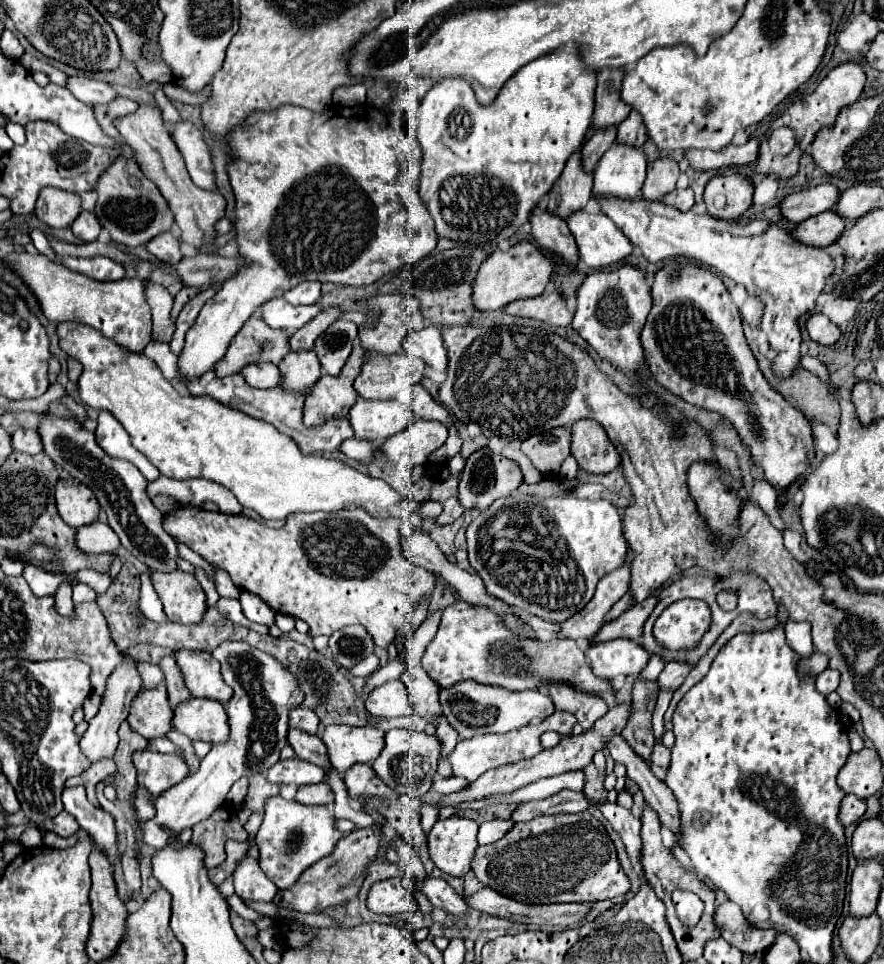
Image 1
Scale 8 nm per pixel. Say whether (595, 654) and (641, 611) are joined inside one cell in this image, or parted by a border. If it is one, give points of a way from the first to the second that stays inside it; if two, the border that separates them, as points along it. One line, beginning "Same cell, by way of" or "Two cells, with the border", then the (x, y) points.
Two cells, with the border (593, 640), (594, 642), (603, 642), (611, 641), (611, 639), (627, 638), (641, 642)

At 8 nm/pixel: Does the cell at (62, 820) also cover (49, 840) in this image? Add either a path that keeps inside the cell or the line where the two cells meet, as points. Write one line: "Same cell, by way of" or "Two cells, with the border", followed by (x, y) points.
Two cells, with the border (43, 832), (53, 832), (59, 835), (59, 837), (64, 838), (70, 837), (71, 835), (74, 835), (76, 832), (81, 832)

